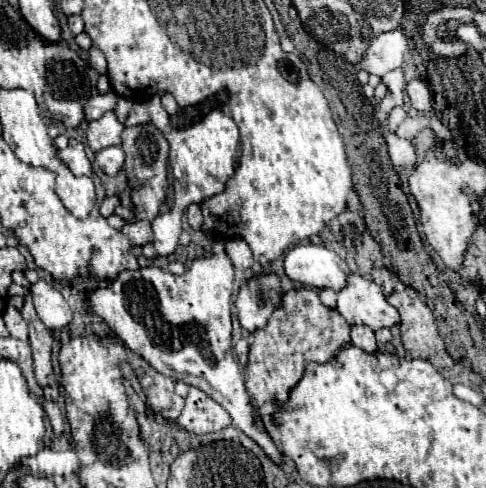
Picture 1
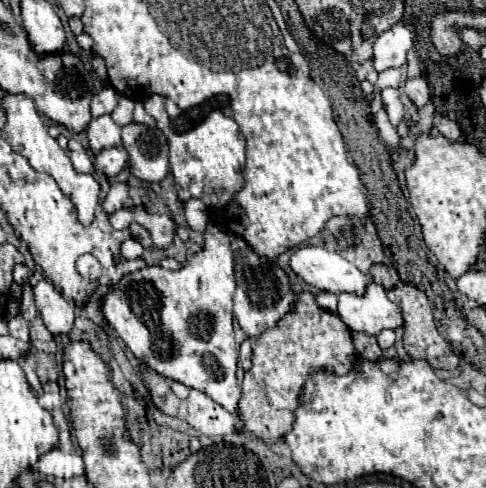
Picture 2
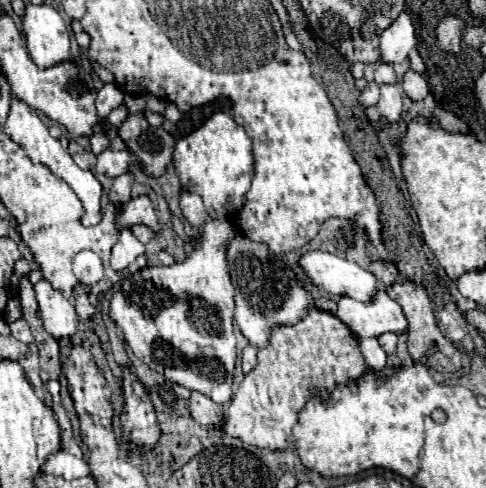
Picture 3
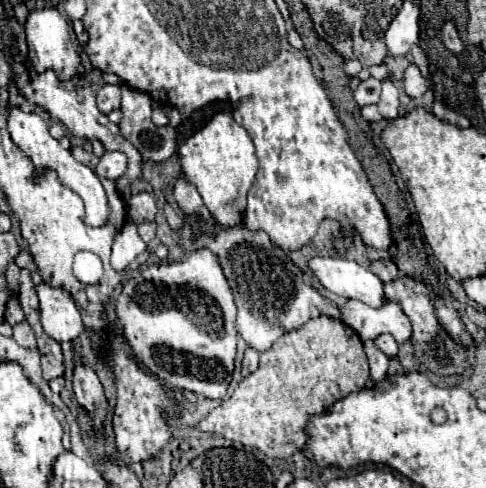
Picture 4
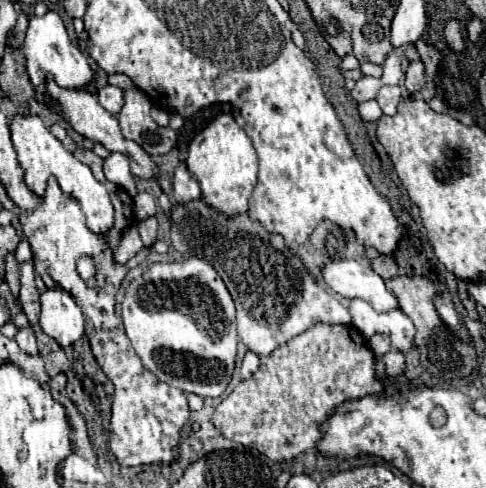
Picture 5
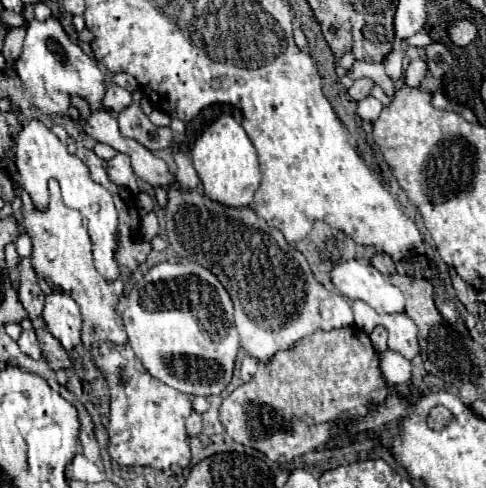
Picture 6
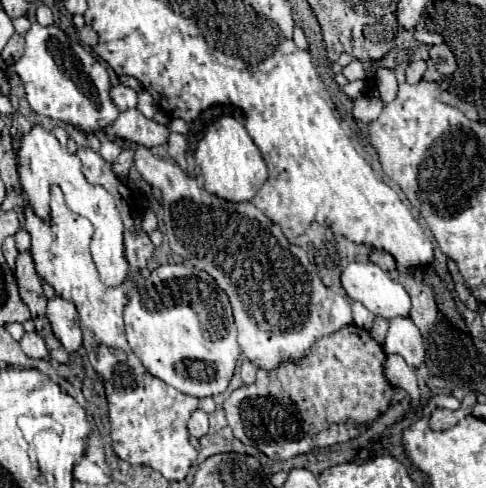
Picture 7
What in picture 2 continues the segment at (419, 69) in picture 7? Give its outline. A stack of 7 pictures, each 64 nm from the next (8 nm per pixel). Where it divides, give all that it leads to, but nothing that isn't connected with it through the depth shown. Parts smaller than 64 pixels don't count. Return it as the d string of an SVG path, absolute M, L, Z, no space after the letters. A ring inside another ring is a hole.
M410 78L404 84L404 92L408 94L408 98L414 102L414 106L422 108L426 106L426 102L430 100L430 90L424 78Z

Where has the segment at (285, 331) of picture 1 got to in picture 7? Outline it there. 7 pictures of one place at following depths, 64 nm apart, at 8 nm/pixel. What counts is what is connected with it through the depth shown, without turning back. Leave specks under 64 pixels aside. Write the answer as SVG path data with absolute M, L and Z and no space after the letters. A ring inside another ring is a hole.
M354 324L344 326L334 334L318 338L300 360L280 362L274 370L260 368L254 384L234 390L224 402L228 426L240 442L258 448L270 460L290 460L298 454L356 438L362 424L372 424L390 406L394 390L382 372L382 364L384 350L372 340L370 332Z

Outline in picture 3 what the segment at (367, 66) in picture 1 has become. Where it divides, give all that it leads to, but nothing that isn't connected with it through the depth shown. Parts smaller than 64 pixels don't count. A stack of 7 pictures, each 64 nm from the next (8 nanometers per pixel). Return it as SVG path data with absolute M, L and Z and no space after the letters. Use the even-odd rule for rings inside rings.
M402 12L390 28L386 28L380 36L380 64L400 64L406 60L408 52L414 48L414 24L408 12Z

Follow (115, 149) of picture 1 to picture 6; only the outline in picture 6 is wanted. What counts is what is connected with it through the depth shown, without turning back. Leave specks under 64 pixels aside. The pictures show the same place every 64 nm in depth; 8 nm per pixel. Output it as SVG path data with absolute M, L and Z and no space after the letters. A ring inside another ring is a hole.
M116 154L112 160L108 160L108 168L106 168L110 180L118 186L124 186L124 188L138 188L136 186L136 176L132 172L132 166L130 166L130 158L124 156L124 154Z

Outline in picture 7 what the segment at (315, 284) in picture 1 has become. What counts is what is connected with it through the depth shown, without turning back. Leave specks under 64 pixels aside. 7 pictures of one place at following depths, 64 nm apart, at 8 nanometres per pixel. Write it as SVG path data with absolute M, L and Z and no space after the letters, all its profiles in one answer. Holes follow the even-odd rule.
M350 262L340 274L340 282L352 300L362 302L376 316L392 318L410 312L408 292L372 262Z

